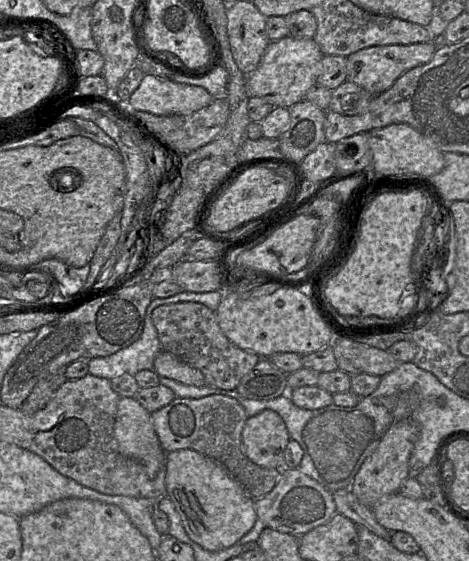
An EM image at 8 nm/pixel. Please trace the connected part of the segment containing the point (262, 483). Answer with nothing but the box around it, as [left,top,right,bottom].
[151,395,281,499]

